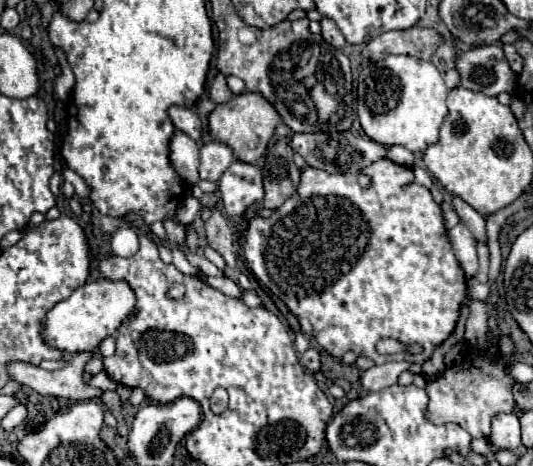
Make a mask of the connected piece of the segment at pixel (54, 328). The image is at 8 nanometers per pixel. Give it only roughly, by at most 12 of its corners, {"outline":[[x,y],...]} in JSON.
{"outline":[[99,279],[47,313],[43,337],[95,351],[135,311],[125,281]]}

